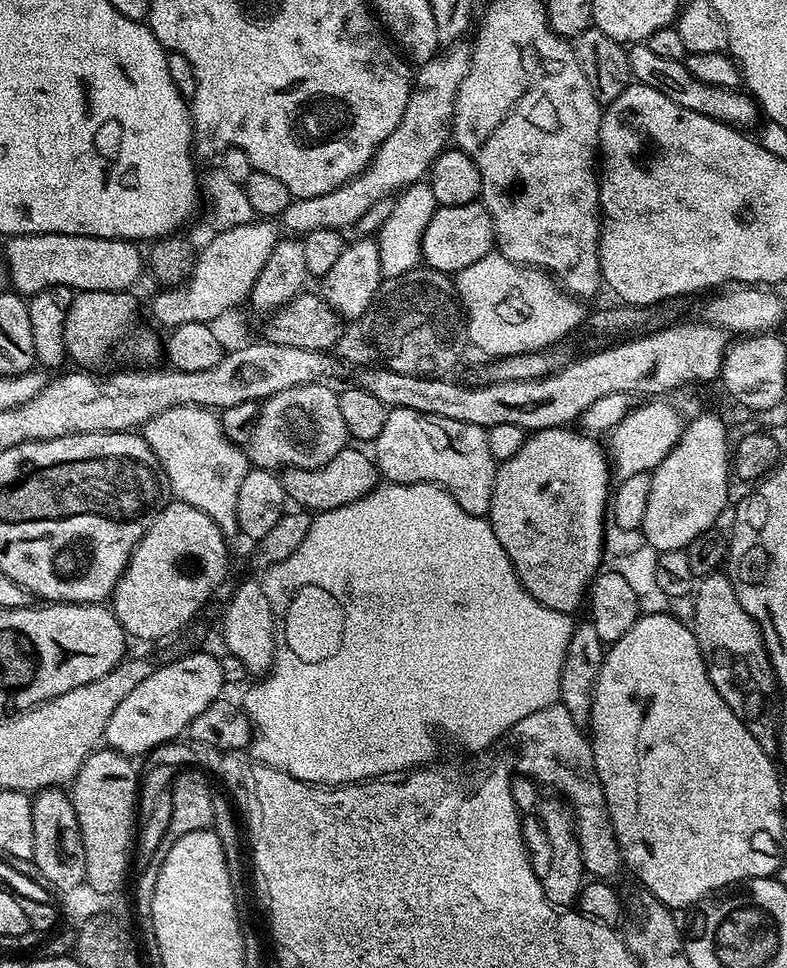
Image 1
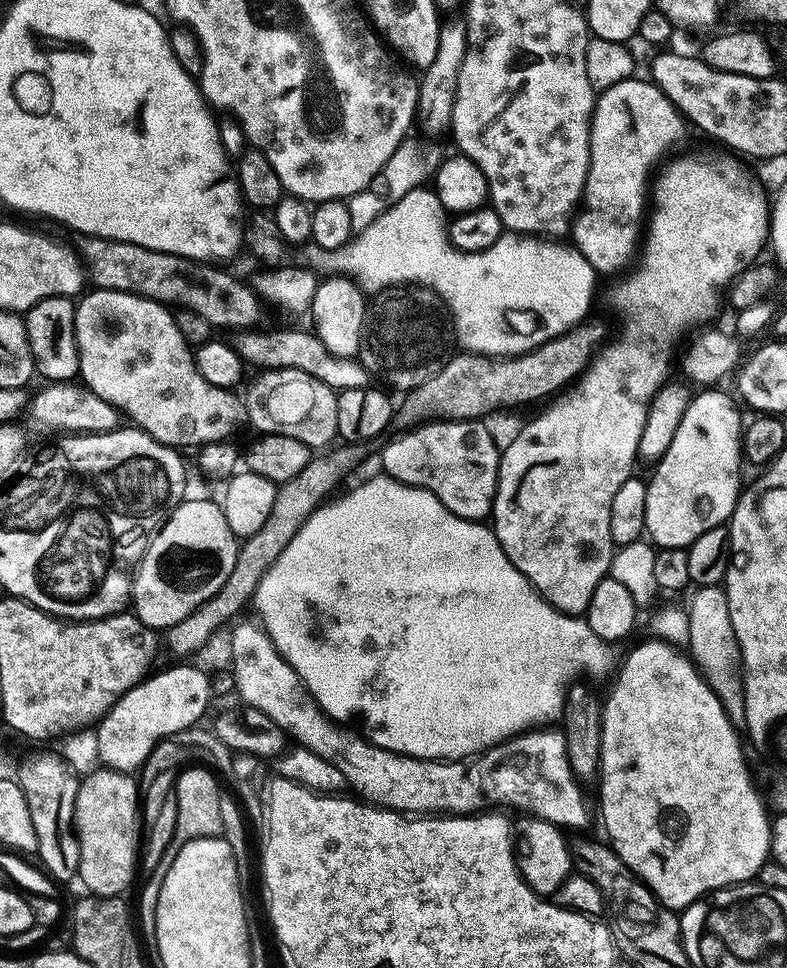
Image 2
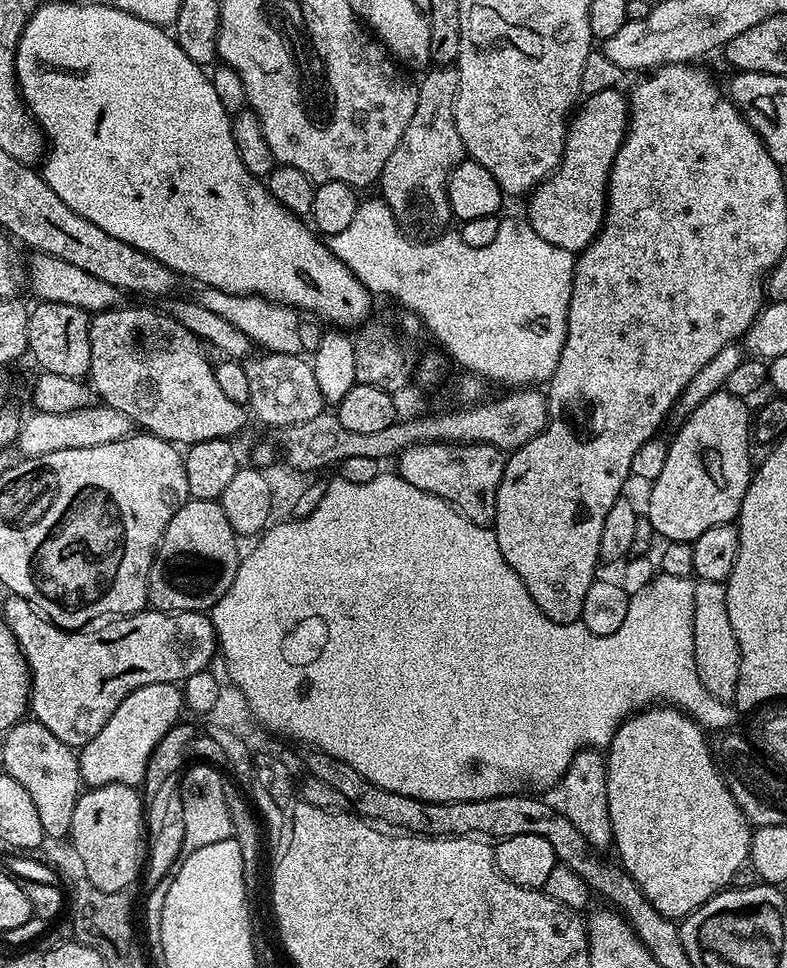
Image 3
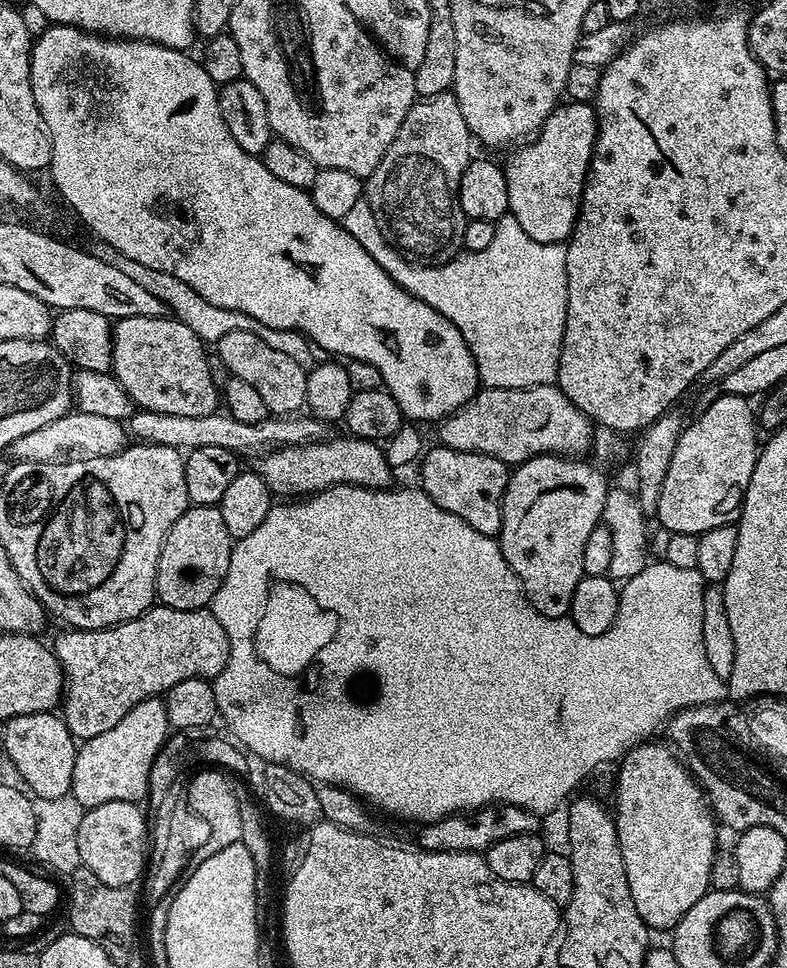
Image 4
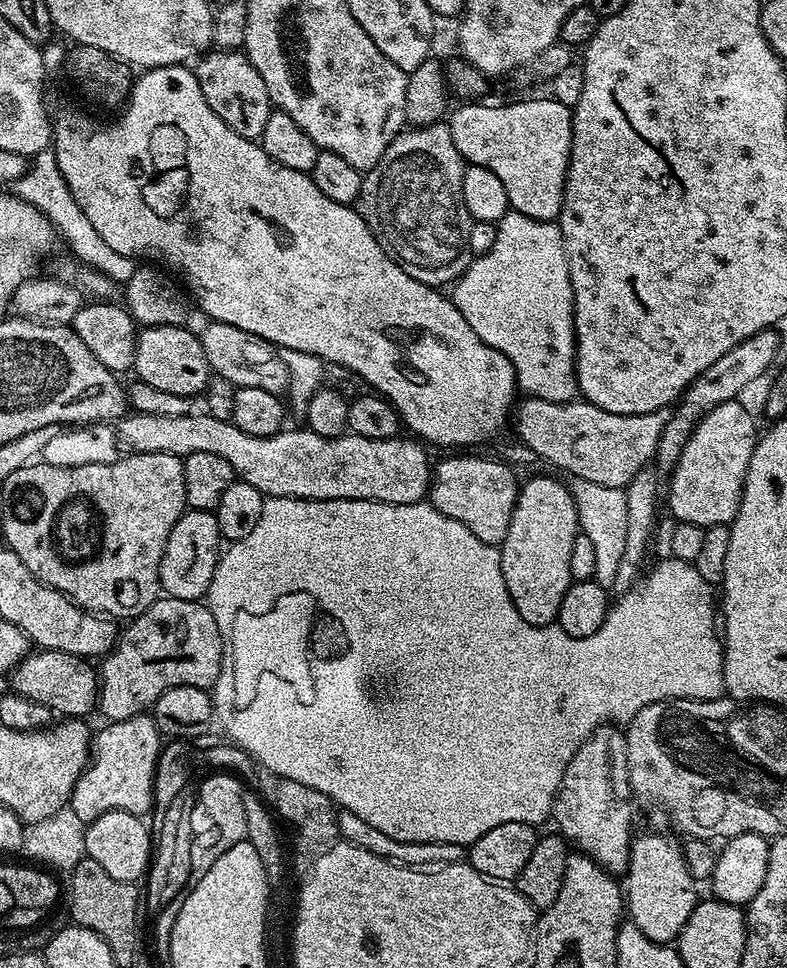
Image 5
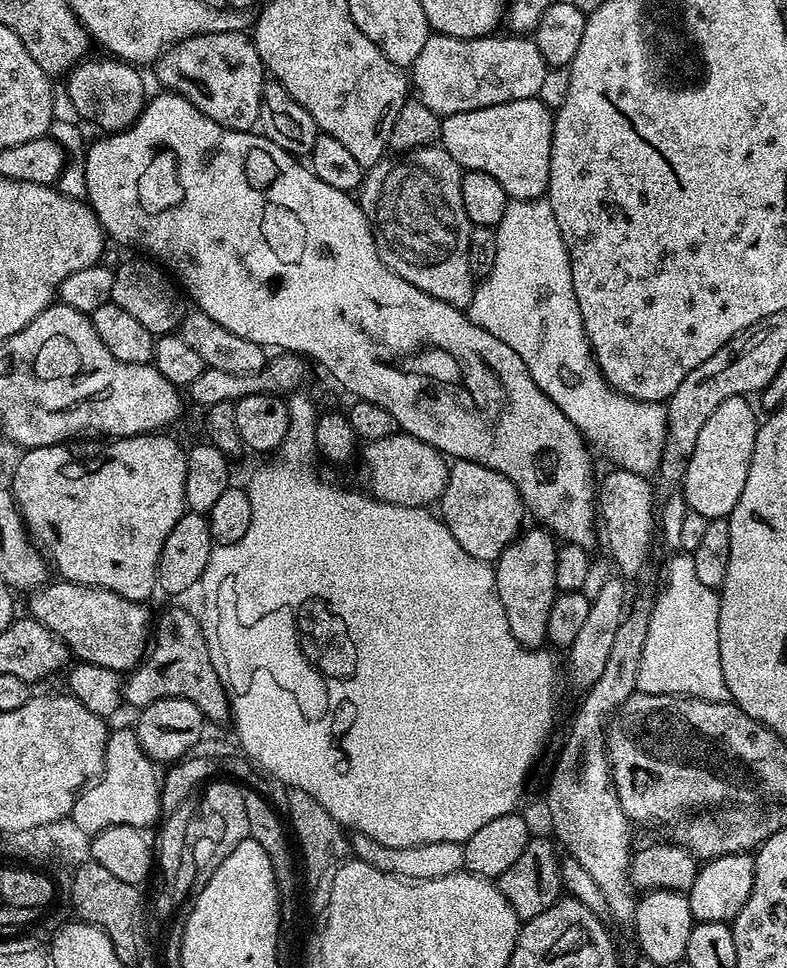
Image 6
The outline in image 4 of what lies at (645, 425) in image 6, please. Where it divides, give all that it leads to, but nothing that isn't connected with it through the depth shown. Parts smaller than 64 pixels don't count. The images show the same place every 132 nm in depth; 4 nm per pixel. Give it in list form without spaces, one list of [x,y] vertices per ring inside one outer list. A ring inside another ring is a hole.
[[[361,198],[354,202],[354,207],[344,215],[342,223],[345,230],[363,246],[366,254],[370,254],[370,258],[374,258],[386,274],[390,274],[393,282],[405,288],[411,296],[426,302],[426,306],[442,314],[460,331],[472,351],[480,383],[485,389],[540,387],[556,380],[568,309],[566,247],[563,243],[534,242],[534,238],[530,238],[530,234],[526,234],[526,230],[522,230],[522,226],[518,226],[516,219],[509,214],[495,221],[496,229],[490,246],[477,252],[465,251],[449,264],[425,266],[409,263],[385,240],[367,200]]]

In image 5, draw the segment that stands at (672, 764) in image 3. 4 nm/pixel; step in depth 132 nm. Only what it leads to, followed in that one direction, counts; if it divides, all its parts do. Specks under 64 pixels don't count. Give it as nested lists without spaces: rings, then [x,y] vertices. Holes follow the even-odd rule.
[[[640,836],[632,842],[626,873],[626,912],[631,923],[659,944],[671,945],[686,926],[698,903],[697,881],[692,879],[681,841],[668,836]]]

